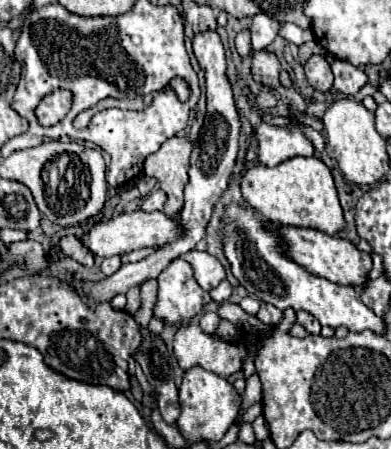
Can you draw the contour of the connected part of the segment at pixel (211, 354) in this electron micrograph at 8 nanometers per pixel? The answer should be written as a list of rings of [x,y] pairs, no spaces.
[[[197,322],[179,326],[173,350],[183,370],[203,366],[205,370],[215,372],[217,376],[235,374],[247,356],[247,350],[241,344],[215,340],[209,334],[205,334]]]

